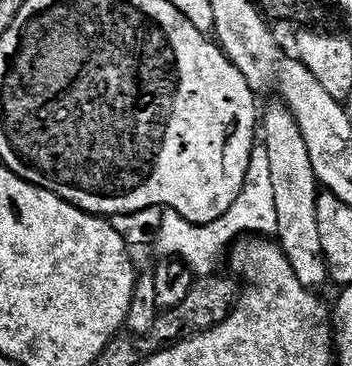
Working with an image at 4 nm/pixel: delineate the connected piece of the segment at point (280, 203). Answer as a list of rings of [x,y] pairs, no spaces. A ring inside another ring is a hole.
[[[285,103],[277,104],[270,105],[267,109],[265,106],[264,109],[264,143],[268,147],[272,187],[276,189],[275,201],[279,215],[277,234],[300,281],[311,287],[319,287],[318,285],[328,281],[328,264],[325,254],[322,253],[318,222],[320,184],[313,171],[312,159],[309,158],[308,145],[294,113]]]

